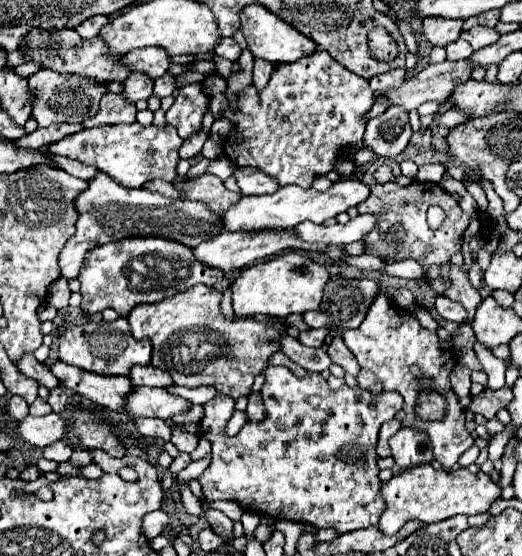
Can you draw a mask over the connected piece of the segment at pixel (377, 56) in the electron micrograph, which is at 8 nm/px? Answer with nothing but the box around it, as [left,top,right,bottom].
[367,27,397,61]

